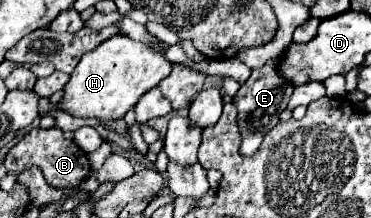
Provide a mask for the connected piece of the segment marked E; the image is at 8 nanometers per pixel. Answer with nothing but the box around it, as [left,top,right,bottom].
[234,59,294,157]

